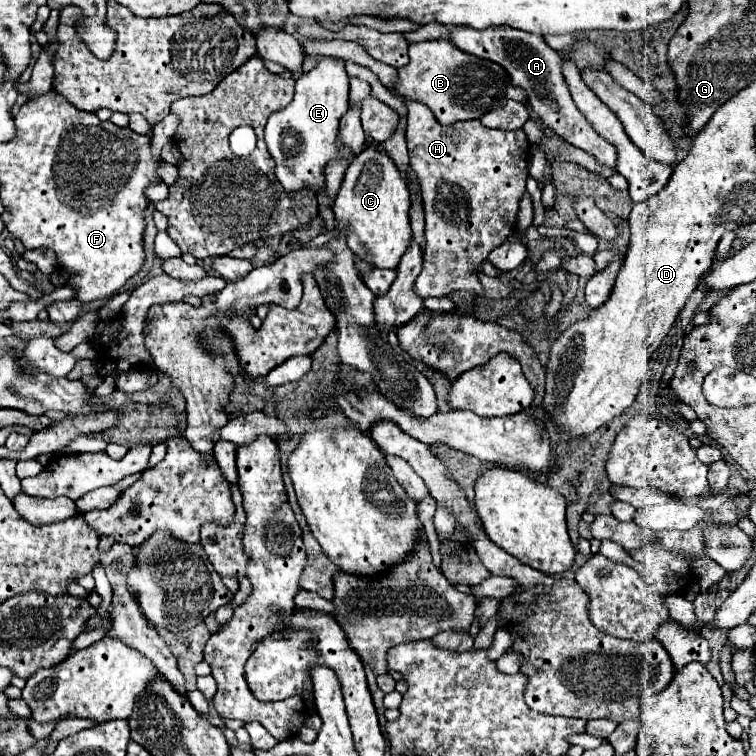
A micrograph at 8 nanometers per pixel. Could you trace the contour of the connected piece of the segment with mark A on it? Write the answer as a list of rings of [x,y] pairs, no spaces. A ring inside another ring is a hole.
[[[455,25],[455,27],[451,27],[449,41],[465,53],[471,53],[475,57],[489,59],[489,61],[503,65],[511,73],[513,85],[523,87],[527,91],[529,105],[541,117],[543,125],[551,127],[557,135],[567,139],[571,145],[591,153],[603,165],[615,167],[615,149],[611,149],[611,145],[607,145],[607,141],[603,141],[591,129],[591,125],[587,125],[587,121],[583,121],[583,115],[579,113],[579,109],[575,109],[567,83],[563,81],[563,75],[559,73],[559,55],[545,43],[545,39],[541,35],[533,35],[533,33],[513,29],[507,25],[487,27],[487,29]]]

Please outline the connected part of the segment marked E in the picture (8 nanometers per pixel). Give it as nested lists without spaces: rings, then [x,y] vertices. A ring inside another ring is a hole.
[[[309,55],[307,59],[315,59],[315,67],[307,73],[303,73],[295,81],[295,97],[293,101],[271,113],[267,125],[265,125],[265,143],[269,147],[269,153],[277,161],[275,173],[281,181],[283,189],[295,191],[301,187],[309,187],[319,191],[319,205],[321,205],[321,217],[325,219],[327,231],[335,229],[335,217],[331,211],[331,205],[323,205],[323,165],[331,157],[335,157],[335,137],[339,131],[339,119],[349,109],[349,75],[345,71],[345,59],[337,57],[325,57],[325,55]],[[287,137],[293,137],[297,143],[295,147],[287,147]]]

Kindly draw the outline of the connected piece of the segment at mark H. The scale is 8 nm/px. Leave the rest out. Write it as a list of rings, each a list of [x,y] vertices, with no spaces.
[[[401,99],[409,111],[407,149],[421,183],[425,211],[423,271],[415,281],[415,295],[421,299],[443,297],[459,289],[485,295],[475,273],[491,249],[513,233],[529,177],[527,155],[531,145],[523,129],[489,129],[479,119],[441,125],[425,103]]]

